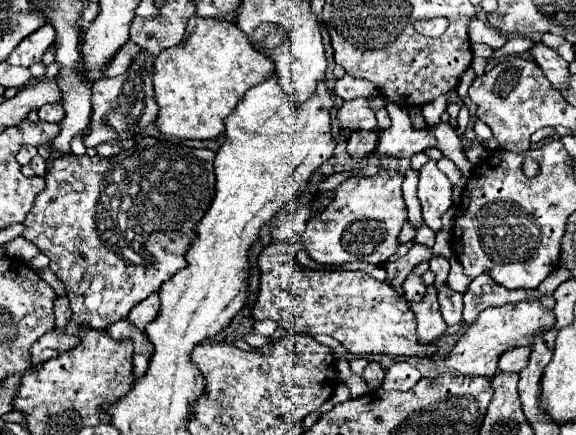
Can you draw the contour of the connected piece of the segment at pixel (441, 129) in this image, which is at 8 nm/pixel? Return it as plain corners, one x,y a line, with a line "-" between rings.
437,123
437,125
425,125
433,131
433,135
437,137
437,149
441,149
441,153
449,159
453,159
453,163
459,167
459,171
469,177
471,171
473,171
473,165
471,161
467,161
465,157
465,151
461,149
461,141
457,139
457,133
455,129
449,125
449,123

